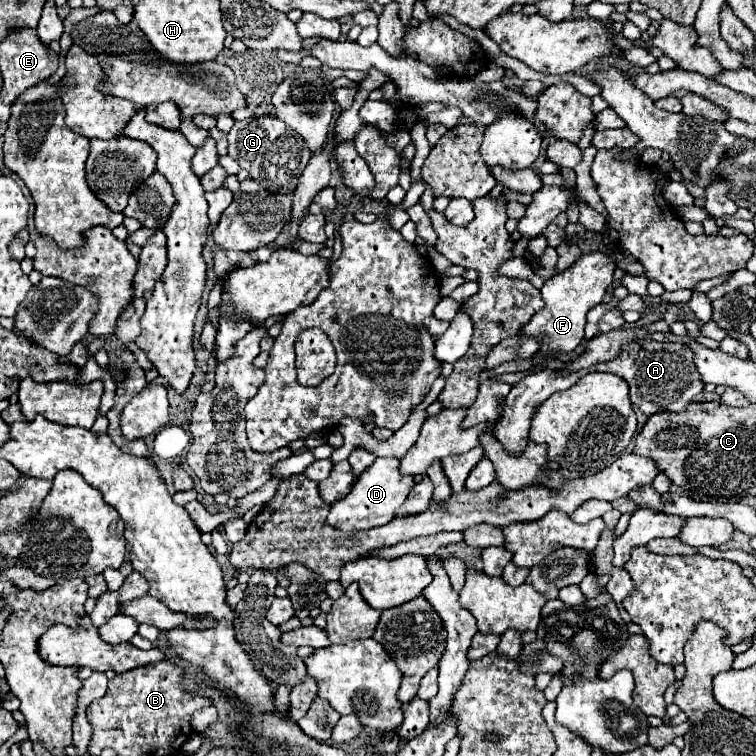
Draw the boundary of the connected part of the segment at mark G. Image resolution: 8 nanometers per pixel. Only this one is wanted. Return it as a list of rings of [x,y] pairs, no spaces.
[[[262,115],[256,119],[236,121],[228,133],[228,155],[240,163],[242,169],[250,173],[250,177],[262,185],[270,193],[284,193],[292,195],[300,173],[304,171],[310,151],[304,145],[304,139],[298,133],[292,133],[280,119],[272,115]]]

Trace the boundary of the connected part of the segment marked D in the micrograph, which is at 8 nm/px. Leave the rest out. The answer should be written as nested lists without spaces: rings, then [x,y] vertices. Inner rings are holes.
[[[376,459],[350,487],[350,493],[342,499],[336,499],[330,507],[328,525],[340,529],[344,533],[352,533],[358,529],[372,529],[378,525],[386,525],[394,519],[396,509],[406,501],[410,489],[414,485],[414,477],[402,475],[398,471],[398,459]]]

